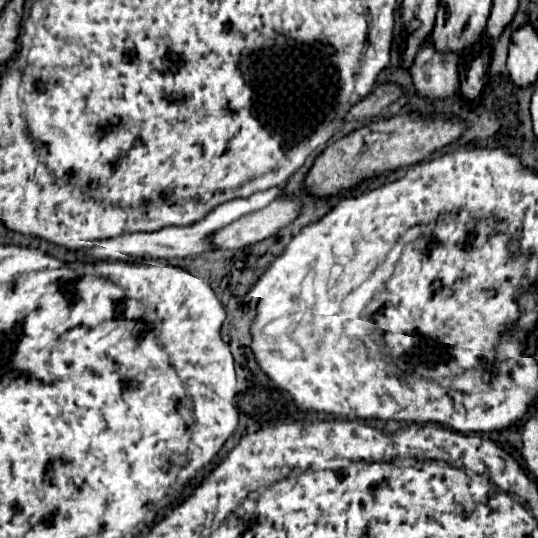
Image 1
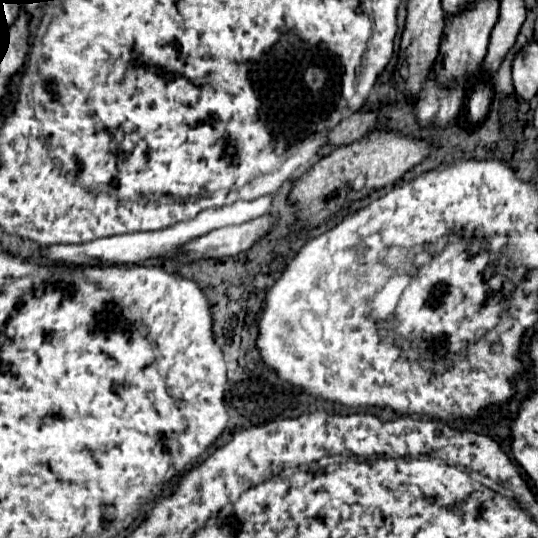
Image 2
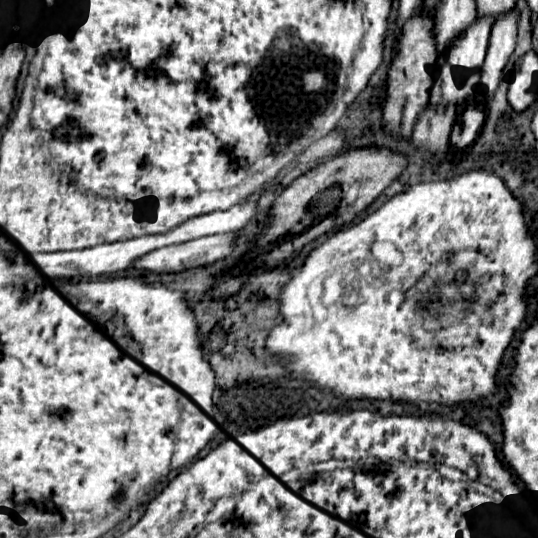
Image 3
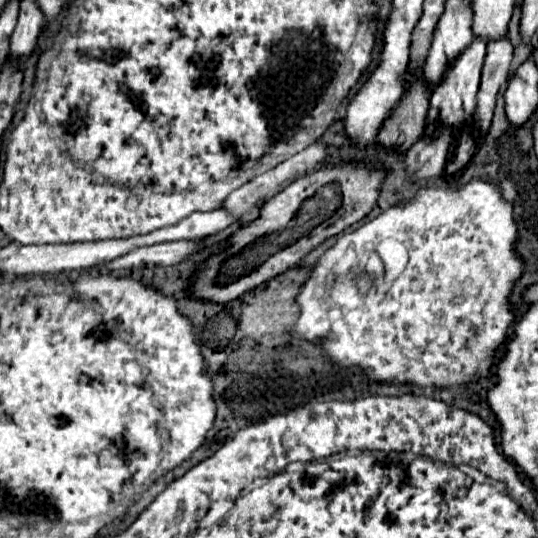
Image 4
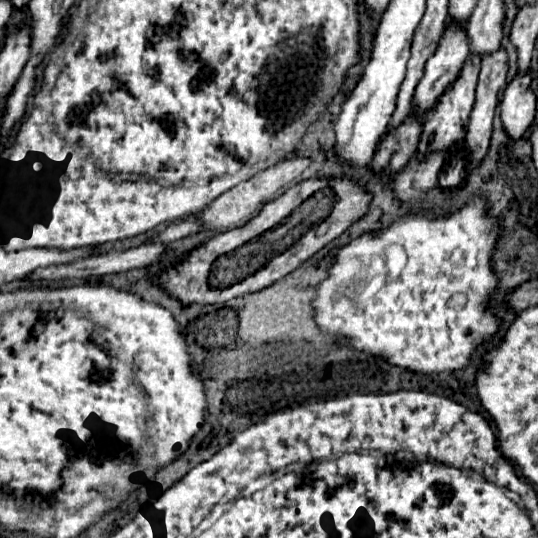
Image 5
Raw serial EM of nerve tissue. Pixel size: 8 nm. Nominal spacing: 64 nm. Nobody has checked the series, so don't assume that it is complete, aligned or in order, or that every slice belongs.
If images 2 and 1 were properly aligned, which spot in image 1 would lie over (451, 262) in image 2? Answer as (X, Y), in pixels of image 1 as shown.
(444, 260)

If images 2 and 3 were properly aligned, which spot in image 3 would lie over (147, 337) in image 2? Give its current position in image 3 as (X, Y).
(141, 345)

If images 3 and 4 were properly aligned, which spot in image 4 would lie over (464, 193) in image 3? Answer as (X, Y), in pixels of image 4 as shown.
(466, 191)

